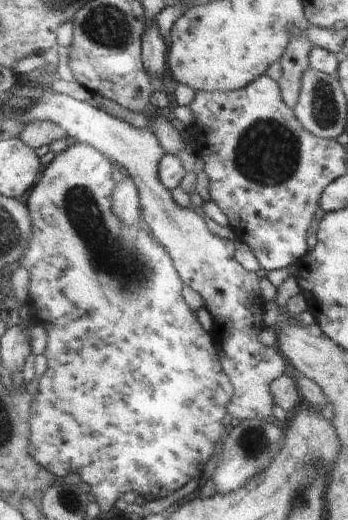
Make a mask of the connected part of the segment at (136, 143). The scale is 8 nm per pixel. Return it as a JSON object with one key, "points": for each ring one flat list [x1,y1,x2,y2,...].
{"points":[[48,89,46,93,43,91,30,110,16,115,27,123,40,120,59,125,69,139,74,139,74,143,86,144,105,153,134,182,143,225,170,256,183,285,192,287,201,295,204,307,214,319,212,341,222,369,233,385,233,396,227,405,228,418,269,420,274,405,269,385,286,373,288,361,277,345,267,347,258,341,258,333,266,327,263,317,268,302,260,294,260,278,234,258,235,242,212,234,204,217,192,207,183,208,172,199,171,191,159,178,159,163,165,152,150,126,132,126,90,103]]}

